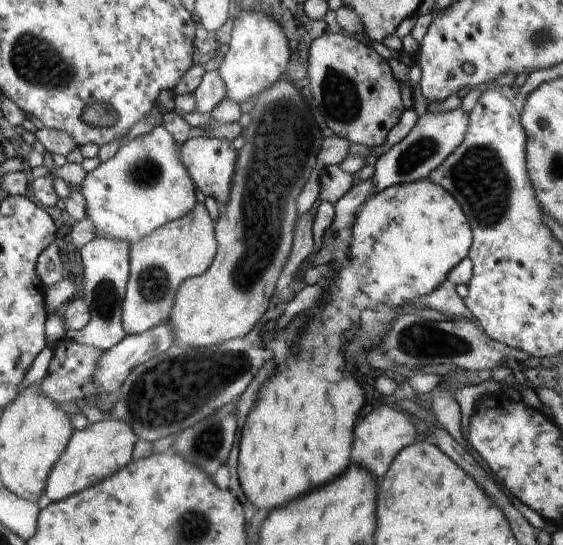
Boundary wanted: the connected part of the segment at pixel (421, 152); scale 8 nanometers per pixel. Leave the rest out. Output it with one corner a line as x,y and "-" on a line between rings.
462,107
447,112
426,111
418,118
406,137
377,159
372,177
376,192
396,184
428,178
428,175
464,141
468,125
470,125
470,115

